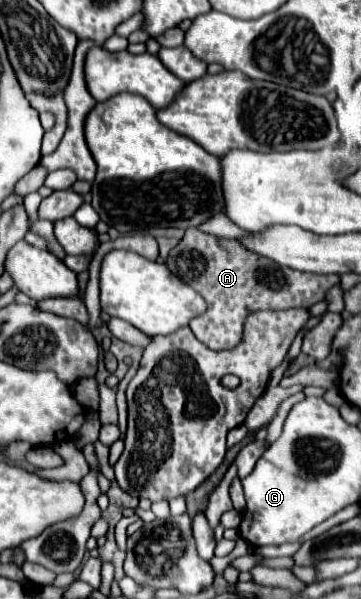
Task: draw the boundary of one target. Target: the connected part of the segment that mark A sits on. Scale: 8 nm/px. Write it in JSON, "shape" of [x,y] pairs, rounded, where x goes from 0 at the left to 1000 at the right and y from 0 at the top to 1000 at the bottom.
{"shape":[[[546,381],[512,384],[507,401],[463,431],[463,447],[568,497],[573,518],[557,528],[540,528],[535,538],[524,538],[524,548],[590,584],[634,584],[657,578],[684,524],[712,518],[861,514],[900,501],[906,487],[939,474],[939,461],[928,457],[856,457],[789,447],[745,431],[684,421],[634,397],[601,397]]]}

